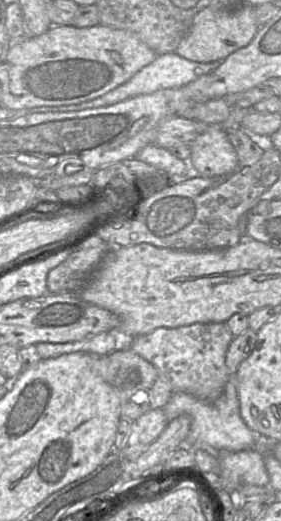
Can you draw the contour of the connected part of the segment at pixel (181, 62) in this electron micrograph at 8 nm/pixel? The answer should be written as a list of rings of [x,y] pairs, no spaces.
[[[169,52],[162,55],[158,55],[156,59],[151,62],[149,65],[142,68],[138,73],[136,73],[131,79],[129,79],[124,84],[118,86],[112,91],[88,102],[74,104],[74,105],[64,105],[64,106],[39,106],[33,107],[29,109],[20,109],[16,112],[16,118],[20,118],[22,116],[28,114],[36,114],[36,113],[66,113],[66,112],[76,112],[82,111],[86,109],[98,108],[98,107],[106,107],[110,105],[114,105],[118,102],[124,101],[126,99],[139,96],[139,95],[147,95],[152,94],[161,89],[170,89],[177,88],[183,85],[186,85],[200,76],[206,75],[214,70],[216,70],[224,60],[216,60],[208,63],[196,62],[188,60],[184,57],[181,57],[176,52]]]

